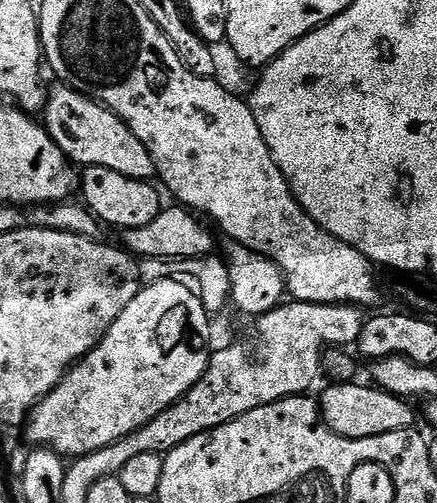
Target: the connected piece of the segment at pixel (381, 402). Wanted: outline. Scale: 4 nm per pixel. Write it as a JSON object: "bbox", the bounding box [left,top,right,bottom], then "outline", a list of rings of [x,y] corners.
{"bbox":[317,384,415,439],"outline":[[[328,384],[327,390],[317,397],[319,415],[324,425],[345,439],[365,439],[373,435],[385,435],[389,431],[414,429],[415,413],[408,402],[401,397],[394,397],[384,389],[377,389],[370,384]]]}

